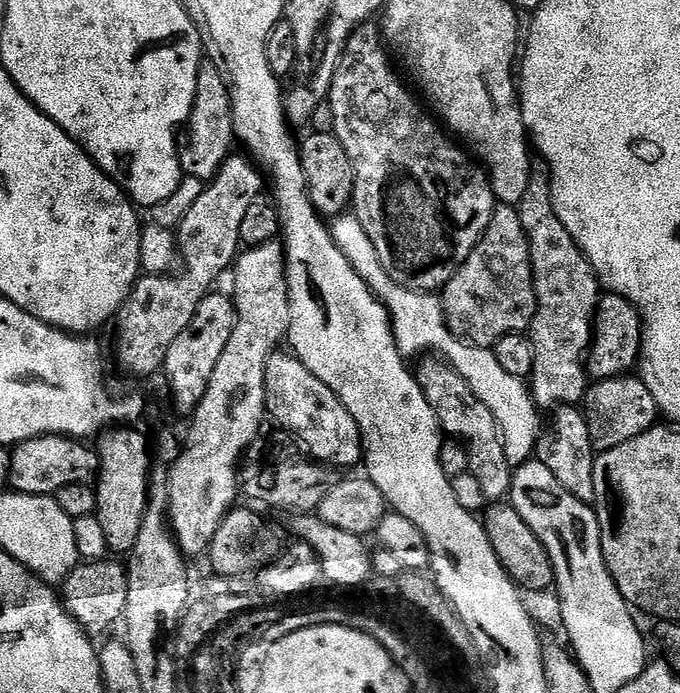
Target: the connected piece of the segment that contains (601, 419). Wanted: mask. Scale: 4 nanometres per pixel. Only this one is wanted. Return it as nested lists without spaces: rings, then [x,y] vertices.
[[[636,374],[595,381],[584,394],[582,411],[588,419],[592,447],[597,453],[622,446],[622,442],[630,442],[630,438],[638,438],[638,434],[646,434],[646,430],[657,423],[658,417],[654,394],[650,394],[644,381]]]

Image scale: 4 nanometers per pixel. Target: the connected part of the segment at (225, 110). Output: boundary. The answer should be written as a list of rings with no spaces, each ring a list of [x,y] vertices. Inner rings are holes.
[[[215,62],[201,63],[198,70],[198,86],[194,94],[194,106],[188,115],[188,148],[181,147],[180,170],[184,176],[193,176],[205,182],[212,179],[233,151],[236,131],[232,121],[232,96],[228,92],[228,81]]]

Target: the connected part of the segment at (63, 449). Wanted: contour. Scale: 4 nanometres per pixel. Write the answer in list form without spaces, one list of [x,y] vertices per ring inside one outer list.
[[[45,434],[19,441],[10,452],[11,487],[22,494],[55,497],[62,486],[92,484],[100,475],[100,453],[80,440],[68,434]]]

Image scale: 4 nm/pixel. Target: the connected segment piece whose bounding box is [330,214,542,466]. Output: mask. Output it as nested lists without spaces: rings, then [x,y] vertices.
[[[340,214],[331,221],[330,231],[334,242],[346,254],[346,258],[354,266],[368,287],[379,296],[388,315],[392,317],[392,328],[396,333],[396,345],[405,358],[423,357],[425,354],[439,354],[456,371],[457,374],[474,390],[474,394],[498,418],[498,426],[502,426],[502,438],[506,438],[506,458],[514,466],[529,463],[536,456],[536,446],[540,443],[542,427],[540,428],[541,409],[537,408],[529,385],[523,380],[514,378],[498,362],[492,348],[480,348],[477,344],[469,344],[460,339],[448,327],[448,318],[444,315],[444,305],[441,297],[427,292],[418,292],[415,288],[405,288],[397,284],[393,273],[384,267],[376,247],[372,241],[369,229],[360,225],[356,216]]]

